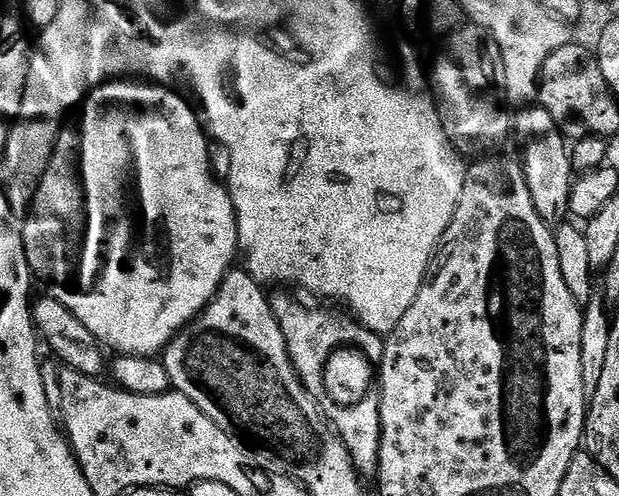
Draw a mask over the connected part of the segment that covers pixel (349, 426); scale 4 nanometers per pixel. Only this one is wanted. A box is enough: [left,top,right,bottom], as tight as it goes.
[270,295,384,476]

